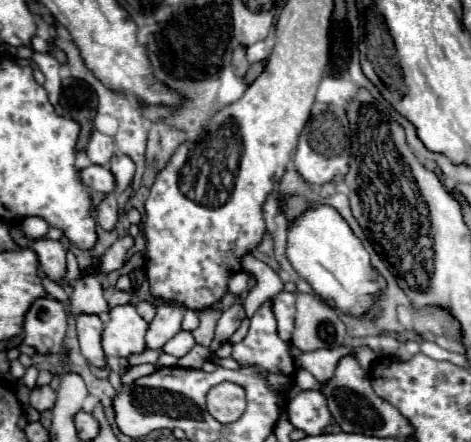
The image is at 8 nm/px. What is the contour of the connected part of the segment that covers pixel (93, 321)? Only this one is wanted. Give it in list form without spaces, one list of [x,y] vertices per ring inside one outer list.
[[[82,314],[76,318],[78,326],[78,340],[80,340],[80,352],[82,356],[96,368],[106,366],[106,356],[100,344],[100,332],[104,330],[104,324],[100,322],[98,316],[88,316]]]

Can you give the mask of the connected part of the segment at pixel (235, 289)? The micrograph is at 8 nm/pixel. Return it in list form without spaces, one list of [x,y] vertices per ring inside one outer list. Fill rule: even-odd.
[[[236,272],[236,274],[232,274],[232,278],[230,278],[230,282],[228,282],[228,292],[232,292],[232,294],[242,294],[242,292],[246,290],[248,280],[250,280],[250,274],[246,274],[246,272]]]

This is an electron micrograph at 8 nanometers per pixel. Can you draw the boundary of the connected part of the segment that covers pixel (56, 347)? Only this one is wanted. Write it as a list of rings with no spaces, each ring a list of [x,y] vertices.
[[[38,298],[32,308],[26,314],[24,320],[24,344],[34,346],[38,352],[42,354],[58,354],[62,348],[66,336],[66,312],[64,312],[64,304],[56,302],[54,298]]]

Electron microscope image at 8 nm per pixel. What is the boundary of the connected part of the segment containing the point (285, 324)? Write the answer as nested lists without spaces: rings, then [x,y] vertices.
[[[280,292],[278,296],[272,298],[272,310],[278,320],[278,336],[284,342],[290,342],[290,334],[294,328],[294,312],[296,312],[294,302],[296,302],[296,296],[290,292]]]

